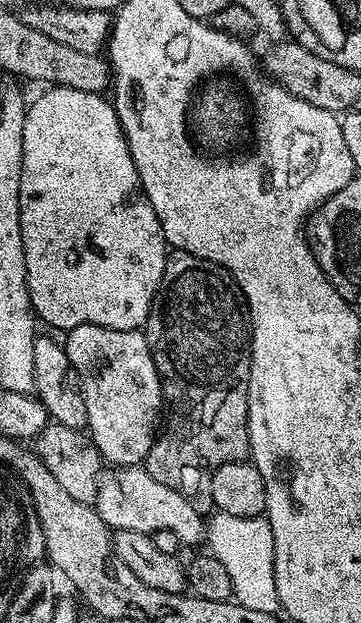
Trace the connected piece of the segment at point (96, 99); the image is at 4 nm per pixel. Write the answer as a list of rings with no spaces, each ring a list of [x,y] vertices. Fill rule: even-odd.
[[[50,86],[37,100],[28,104],[26,125],[23,126],[23,181],[19,181],[19,217],[23,225],[23,253],[27,257],[27,285],[31,293],[31,305],[42,324],[50,323],[61,333],[68,333],[79,325],[99,325],[107,329],[135,331],[144,328],[155,293],[165,272],[167,244],[161,232],[161,222],[147,201],[131,149],[125,140],[117,110],[101,93],[83,93],[79,89]]]

